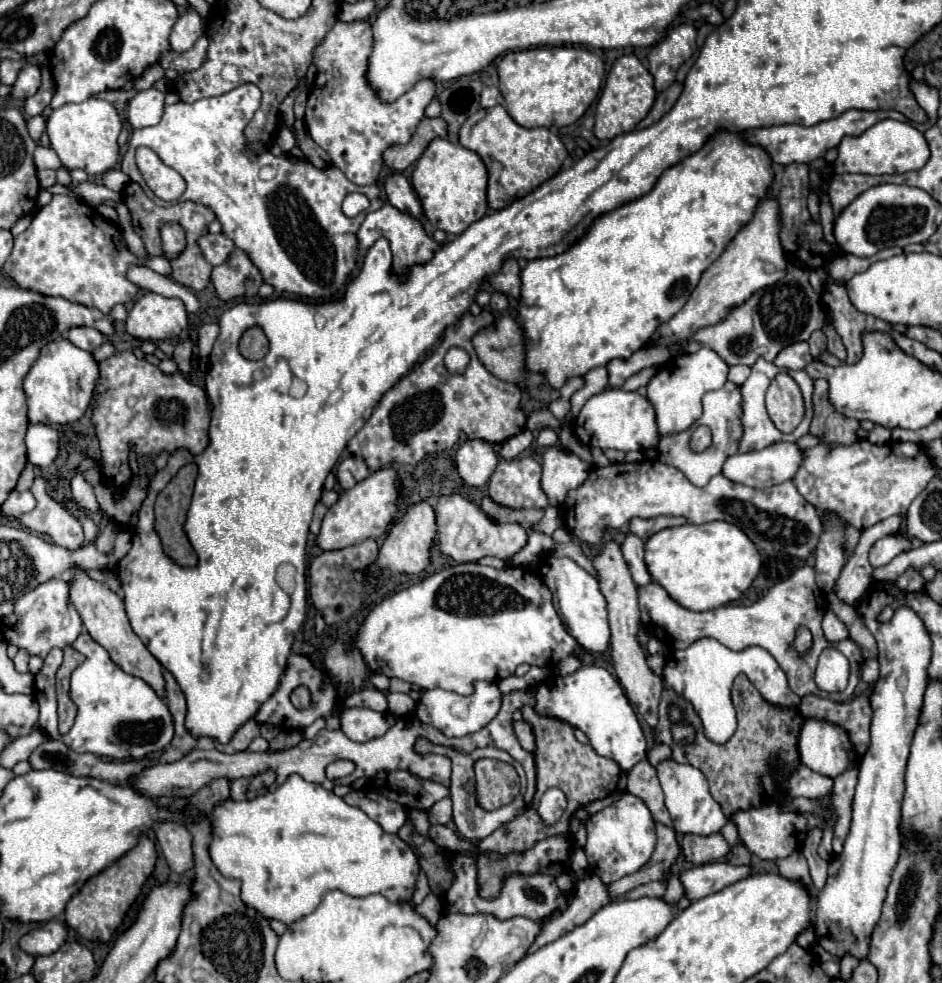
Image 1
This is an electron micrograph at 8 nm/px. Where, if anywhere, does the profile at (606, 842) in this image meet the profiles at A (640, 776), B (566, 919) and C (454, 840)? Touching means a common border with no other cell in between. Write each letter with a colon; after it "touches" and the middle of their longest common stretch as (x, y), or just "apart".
A: touches (643, 803)
B: touches (598, 877)
C: apart

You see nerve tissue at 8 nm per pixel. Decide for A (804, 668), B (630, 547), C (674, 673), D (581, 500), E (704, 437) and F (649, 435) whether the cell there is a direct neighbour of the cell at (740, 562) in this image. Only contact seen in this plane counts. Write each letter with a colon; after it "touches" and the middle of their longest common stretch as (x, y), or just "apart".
A: touches (686, 607)
B: touches (645, 562)
C: apart
D: touches (733, 525)
E: apart
F: apart

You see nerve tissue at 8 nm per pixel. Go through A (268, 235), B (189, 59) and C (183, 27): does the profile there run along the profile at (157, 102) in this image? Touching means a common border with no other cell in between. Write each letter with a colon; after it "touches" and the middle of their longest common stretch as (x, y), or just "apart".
A: touches (152, 125)
B: apart
C: apart

